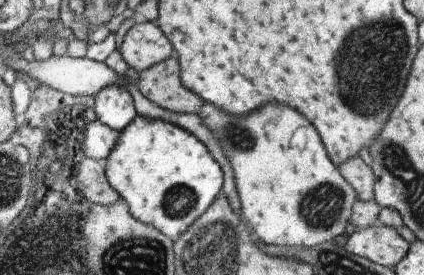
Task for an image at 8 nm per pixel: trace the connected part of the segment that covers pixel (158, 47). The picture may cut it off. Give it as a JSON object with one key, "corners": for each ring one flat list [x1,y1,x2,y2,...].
{"corners":[[156,21,135,24,126,33,120,52,126,63,140,73,177,55,173,40]]}

